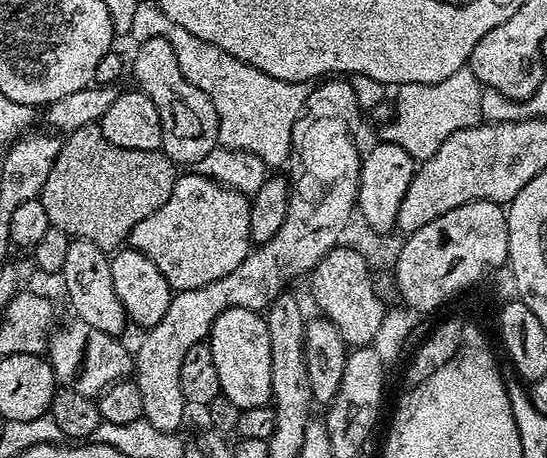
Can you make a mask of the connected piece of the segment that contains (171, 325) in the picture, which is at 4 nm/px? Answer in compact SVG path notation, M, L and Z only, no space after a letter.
M328 77L325 78L323 81L317 82L315 86L309 90L308 93L308 101L304 105L303 111L301 111L300 116L298 117L298 121L294 125L294 129L292 130L292 153L290 156L290 168L292 167L292 175L290 174L290 194L288 197L288 212L286 213L286 221L282 221L282 229L278 229L278 233L274 233L274 237L270 237L270 241L266 241L265 243L259 244L255 249L249 251L248 256L245 257L245 259L242 261L242 265L238 265L238 269L234 269L234 273L226 273L226 277L222 277L218 281L210 281L210 285L202 285L198 289L186 289L185 291L178 291L175 292L172 296L172 300L170 301L170 309L166 309L165 315L162 316L162 321L158 321L158 325L154 325L153 327L147 328L143 332L144 340L140 343L140 348L135 348L134 351L134 382L138 385L138 389L142 393L142 409L144 410L144 420L147 421L150 425L154 425L154 429L160 430L162 433L166 434L173 434L176 432L179 432L179 427L183 425L184 423L184 410L186 410L186 404L184 402L184 398L182 397L182 384L178 382L178 376L180 373L180 370L182 369L182 361L186 357L186 353L189 351L189 349L192 348L193 345L198 345L199 343L205 342L207 340L208 335L212 332L212 326L214 325L214 321L218 316L220 316L222 313L226 313L226 309L234 309L237 307L238 309L250 309L251 311L259 311L263 312L265 309L267 309L268 306L271 305L274 300L276 300L281 293L285 290L284 287L287 285L288 282L291 281L291 279L296 279L299 277L299 275L307 276L311 271L315 269L315 267L318 265L318 261L322 261L322 257L326 257L326 253L330 253L332 250L335 249L335 247L341 246L342 240L340 239L344 235L344 230L348 227L348 222L351 221L352 215L354 219L354 212L357 210L356 205L356 198L358 197L358 185L360 184L360 161L362 158L362 151L361 148L356 148L356 122L359 121L360 115L362 115L362 108L359 107L359 105L356 104L356 89L355 86L347 78L344 77Z

